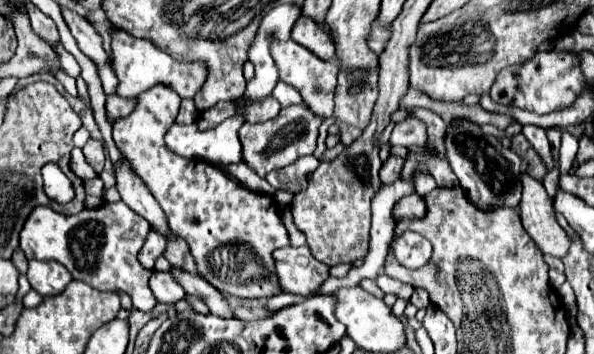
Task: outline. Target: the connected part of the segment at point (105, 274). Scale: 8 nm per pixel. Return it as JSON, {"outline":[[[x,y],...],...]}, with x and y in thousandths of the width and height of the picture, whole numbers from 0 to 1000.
{"outline":[[[207,568],[173,573],[163,590],[140,590],[120,613],[93,602],[82,585],[62,585],[35,647],[32,698],[45,732],[103,743],[126,794],[140,794],[167,822],[214,828],[224,867],[247,884],[264,862],[264,845],[251,816],[251,782],[258,766],[237,754],[231,737],[231,709],[241,698],[247,658],[251,630]]]}

